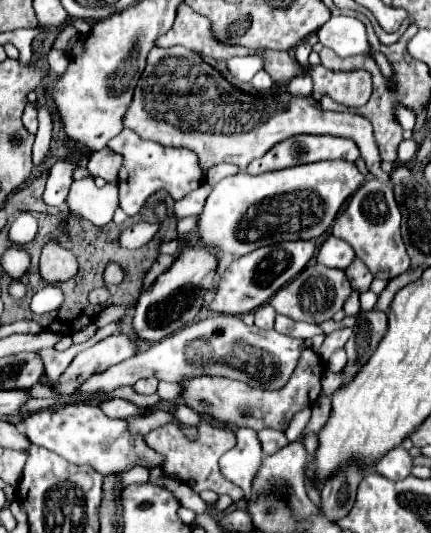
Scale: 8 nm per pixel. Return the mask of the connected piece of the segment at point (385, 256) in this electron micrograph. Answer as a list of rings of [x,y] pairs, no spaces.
[[[379,179],[365,181],[349,199],[347,209],[339,213],[333,223],[333,235],[347,241],[355,249],[357,259],[361,259],[369,267],[373,277],[381,279],[393,279],[409,269],[409,255],[405,251],[399,229],[401,213],[393,197],[393,189],[389,183],[383,183]]]

